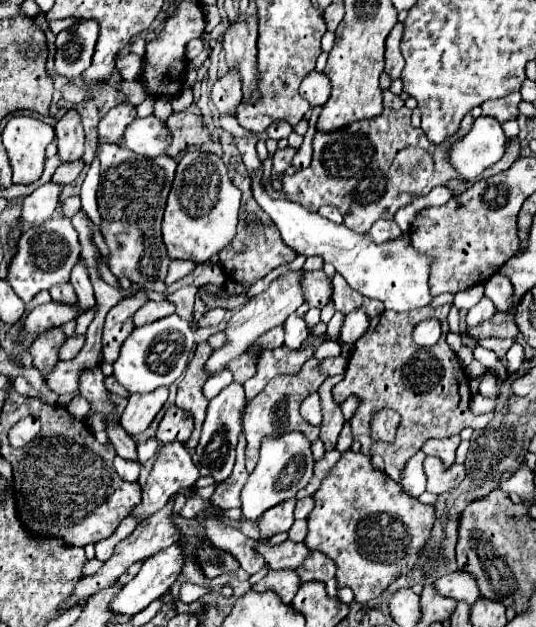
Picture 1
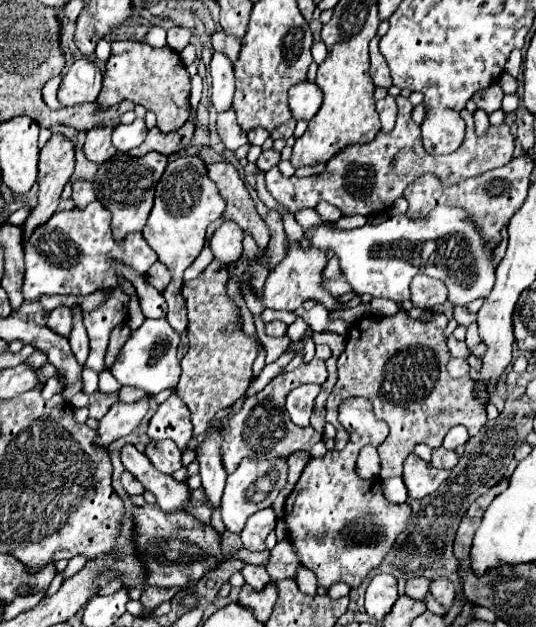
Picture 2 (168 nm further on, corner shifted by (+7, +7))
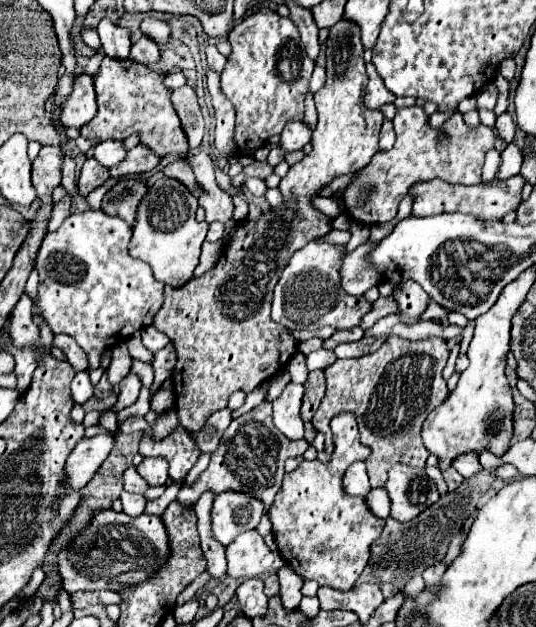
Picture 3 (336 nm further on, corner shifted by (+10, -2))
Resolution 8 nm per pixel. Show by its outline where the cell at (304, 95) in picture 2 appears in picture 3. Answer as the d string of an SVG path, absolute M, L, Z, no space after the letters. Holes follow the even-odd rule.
M293 122L285 126L285 132L281 132L279 146L285 154L303 150L303 146L311 140L311 130L305 126L305 122Z

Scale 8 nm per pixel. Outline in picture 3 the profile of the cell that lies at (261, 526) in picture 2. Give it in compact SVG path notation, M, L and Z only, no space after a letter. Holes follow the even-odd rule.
M257 530L239 534L229 546L225 546L225 556L227 576L235 580L257 578L269 570L279 570L285 566L285 560L265 546L263 536Z

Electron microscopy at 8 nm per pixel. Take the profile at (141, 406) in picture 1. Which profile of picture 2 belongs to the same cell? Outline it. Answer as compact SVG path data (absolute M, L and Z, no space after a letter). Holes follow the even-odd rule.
M142 397L134 403L124 403L124 401L114 403L110 407L110 411L100 419L98 441L96 443L106 447L112 441L132 433L140 425L142 417L146 415L148 405L150 405L150 397Z

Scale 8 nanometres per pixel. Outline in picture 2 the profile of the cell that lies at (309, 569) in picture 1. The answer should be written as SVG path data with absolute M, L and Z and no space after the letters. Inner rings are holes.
M280 541L270 551L270 563L266 565L266 571L272 577L272 581L280 581L280 579L296 579L300 567L302 563L298 559L296 549L292 549L292 543Z

